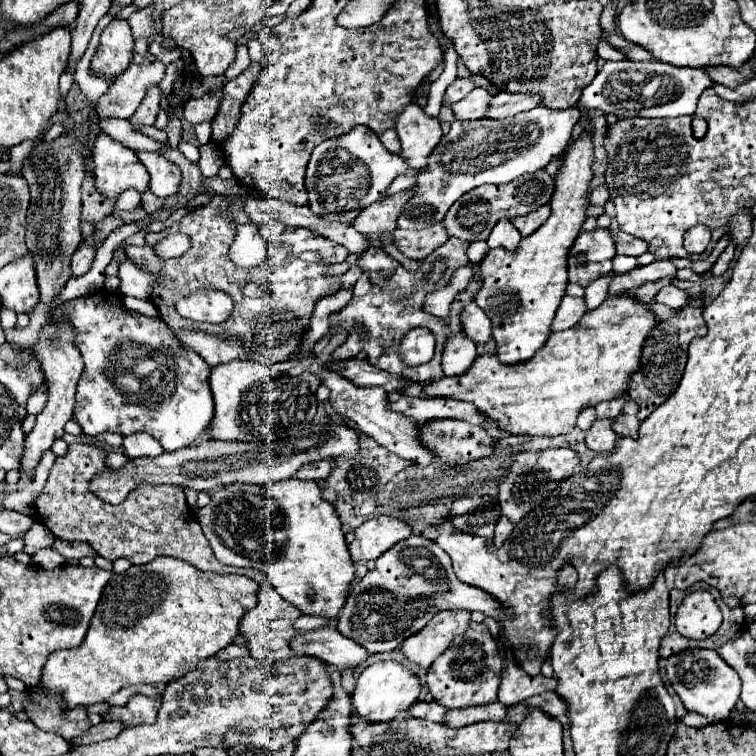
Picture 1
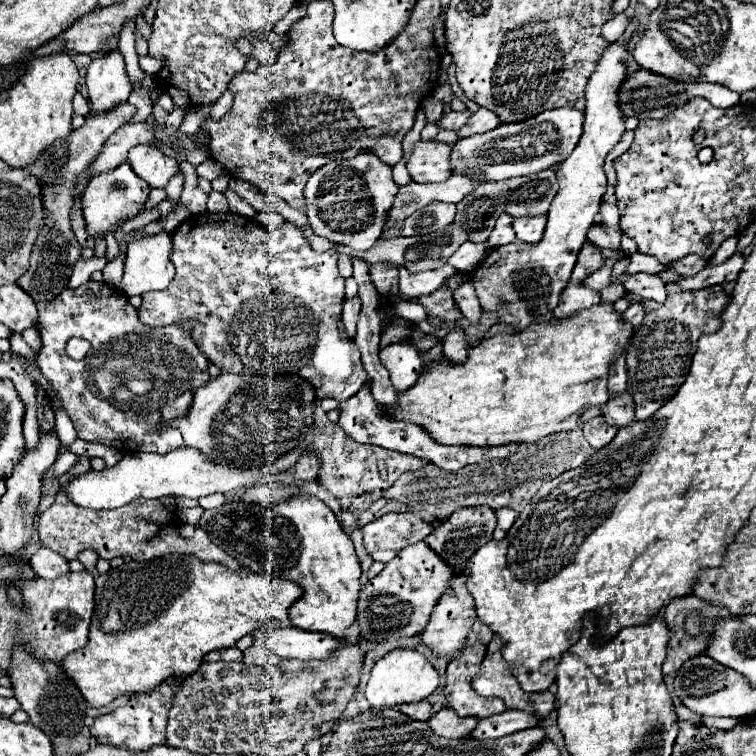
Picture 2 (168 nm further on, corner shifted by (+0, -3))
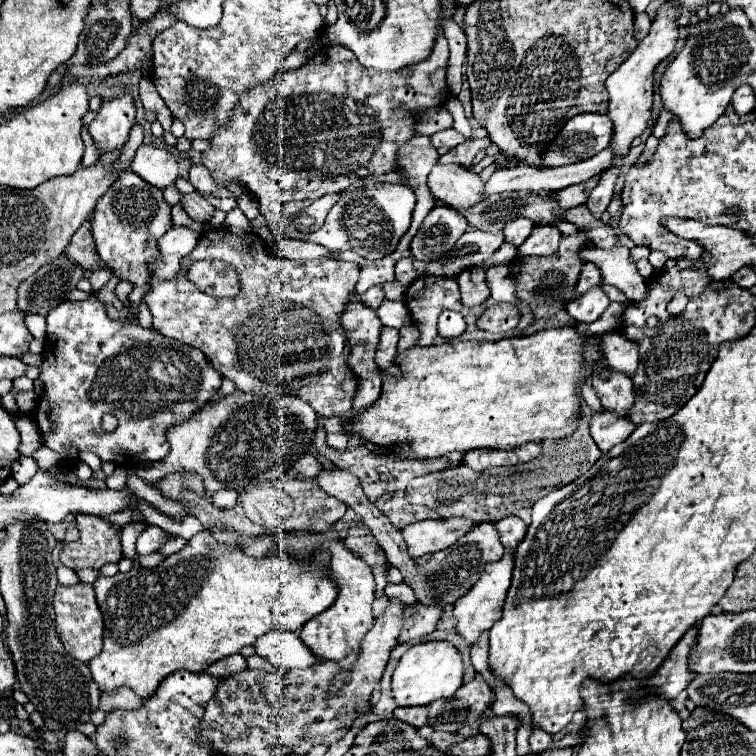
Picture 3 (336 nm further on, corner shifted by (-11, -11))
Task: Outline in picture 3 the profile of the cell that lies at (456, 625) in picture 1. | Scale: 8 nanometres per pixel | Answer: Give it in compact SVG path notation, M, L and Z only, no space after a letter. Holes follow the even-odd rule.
M505 552L501 560L487 564L487 568L483 570L481 578L473 584L473 588L455 602L455 606L453 606L453 616L457 620L455 632L467 644L475 644L475 640L485 630L489 630L491 624L499 618L499 612L503 608L503 600L505 600L507 590L509 590L509 584L511 584L511 572L513 572L513 552Z

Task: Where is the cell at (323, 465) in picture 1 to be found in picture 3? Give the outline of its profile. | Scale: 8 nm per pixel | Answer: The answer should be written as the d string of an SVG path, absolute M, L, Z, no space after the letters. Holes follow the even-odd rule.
M305 454L305 456L295 464L295 468L297 468L297 472L299 472L303 478L309 478L309 480L315 480L315 478L321 474L321 470L323 470L321 462L319 462L315 456L311 456L311 454Z

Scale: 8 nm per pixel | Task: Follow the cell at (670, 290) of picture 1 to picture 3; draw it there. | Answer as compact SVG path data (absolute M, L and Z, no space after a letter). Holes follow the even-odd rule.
M587 248L583 252L585 262L593 262L599 266L603 282L617 286L629 302L645 300L649 294L649 280L643 278L635 262L629 256L629 248L613 248L613 250L601 250L601 248Z

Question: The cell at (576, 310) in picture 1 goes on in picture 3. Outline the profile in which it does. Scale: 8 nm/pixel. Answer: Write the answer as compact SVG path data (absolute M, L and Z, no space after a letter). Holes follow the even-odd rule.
M595 286L589 292L585 292L583 296L571 300L571 304L567 304L567 312L575 322L591 324L605 312L609 302L611 300L607 298L607 294L599 286Z

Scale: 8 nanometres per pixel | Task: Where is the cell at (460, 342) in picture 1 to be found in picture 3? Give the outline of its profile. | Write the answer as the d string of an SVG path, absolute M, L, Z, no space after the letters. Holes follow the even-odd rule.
M383 300L383 304L377 308L377 316L381 318L381 322L385 326L391 326L397 330L401 326L411 324L411 314L409 314L403 300Z

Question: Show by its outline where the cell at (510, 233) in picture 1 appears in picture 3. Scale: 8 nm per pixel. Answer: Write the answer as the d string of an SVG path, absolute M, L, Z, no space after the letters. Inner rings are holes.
M517 218L517 220L513 220L511 224L507 224L507 226L503 228L505 240L517 248L517 246L521 246L523 240L531 234L531 228L533 228L533 226L535 226L535 224L533 224L531 220L527 220L527 218Z

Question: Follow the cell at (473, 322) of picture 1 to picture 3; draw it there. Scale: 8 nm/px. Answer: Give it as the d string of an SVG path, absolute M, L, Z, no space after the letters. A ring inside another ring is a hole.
M469 268L463 270L457 276L459 288L461 288L461 302L465 306L479 306L489 298L489 288L487 288L487 280L485 274L477 268Z

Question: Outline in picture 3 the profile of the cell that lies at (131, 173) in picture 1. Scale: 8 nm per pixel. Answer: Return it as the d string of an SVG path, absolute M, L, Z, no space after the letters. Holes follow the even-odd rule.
M123 172L119 184L101 196L93 212L93 238L101 260L123 280L145 284L149 280L147 260L157 256L157 240L173 226L171 206L163 200L163 190L147 184L135 172Z

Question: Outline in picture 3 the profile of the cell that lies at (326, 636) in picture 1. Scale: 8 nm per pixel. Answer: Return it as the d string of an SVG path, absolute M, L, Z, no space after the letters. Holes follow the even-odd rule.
M275 630L261 636L253 646L259 656L267 658L281 672L287 672L291 668L307 668L319 662L319 658L311 654L311 650L295 632Z

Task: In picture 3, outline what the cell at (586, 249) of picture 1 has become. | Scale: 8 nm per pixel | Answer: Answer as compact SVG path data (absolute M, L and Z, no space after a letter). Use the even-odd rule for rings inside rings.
M585 262L583 266L583 272L579 274L579 284L577 284L577 294L585 294L589 288L593 286L599 286L603 280L601 280L601 272L595 264L589 264Z

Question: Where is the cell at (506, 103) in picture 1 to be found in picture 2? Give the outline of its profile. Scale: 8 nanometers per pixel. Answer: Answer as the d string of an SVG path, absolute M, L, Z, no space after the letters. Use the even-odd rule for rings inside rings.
M478 108L456 134L458 134L458 138L468 138L474 134L484 134L488 130L494 130L498 124L500 124L500 120L492 110Z

